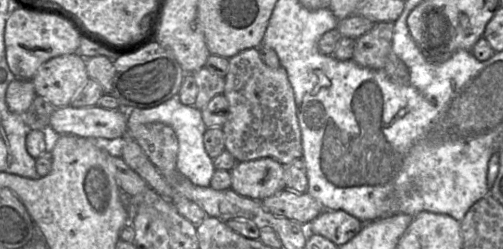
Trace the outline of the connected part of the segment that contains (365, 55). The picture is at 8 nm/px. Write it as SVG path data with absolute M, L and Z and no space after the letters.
M380 22L355 41L351 60L361 67L382 70L396 84L407 85L409 69L392 49L394 23Z

